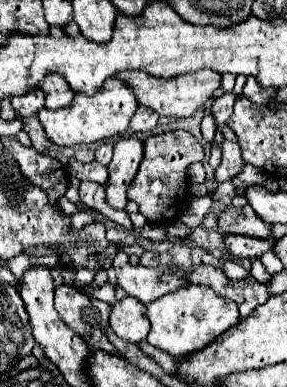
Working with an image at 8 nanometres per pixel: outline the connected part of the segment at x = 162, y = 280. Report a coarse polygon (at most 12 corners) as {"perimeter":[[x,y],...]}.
{"perimeter":[[114,262],[116,286],[142,304],[188,286],[168,270]]}

